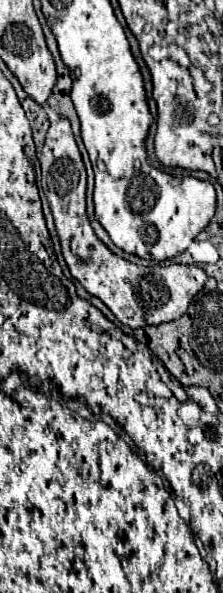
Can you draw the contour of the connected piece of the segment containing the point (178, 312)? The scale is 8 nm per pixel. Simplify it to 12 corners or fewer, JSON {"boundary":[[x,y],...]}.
{"boundary":[[52,123],[41,185],[72,277],[132,329],[180,319],[206,273],[138,267],[86,217],[86,169]]}

